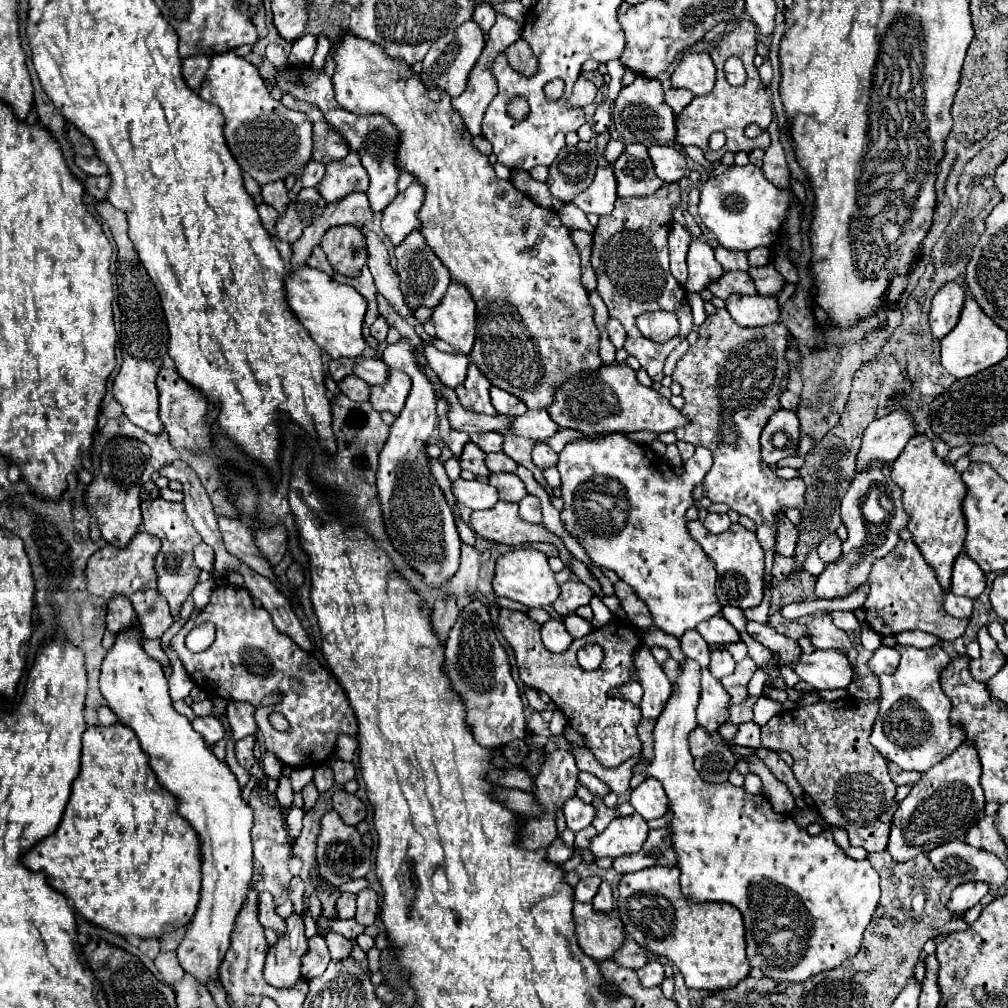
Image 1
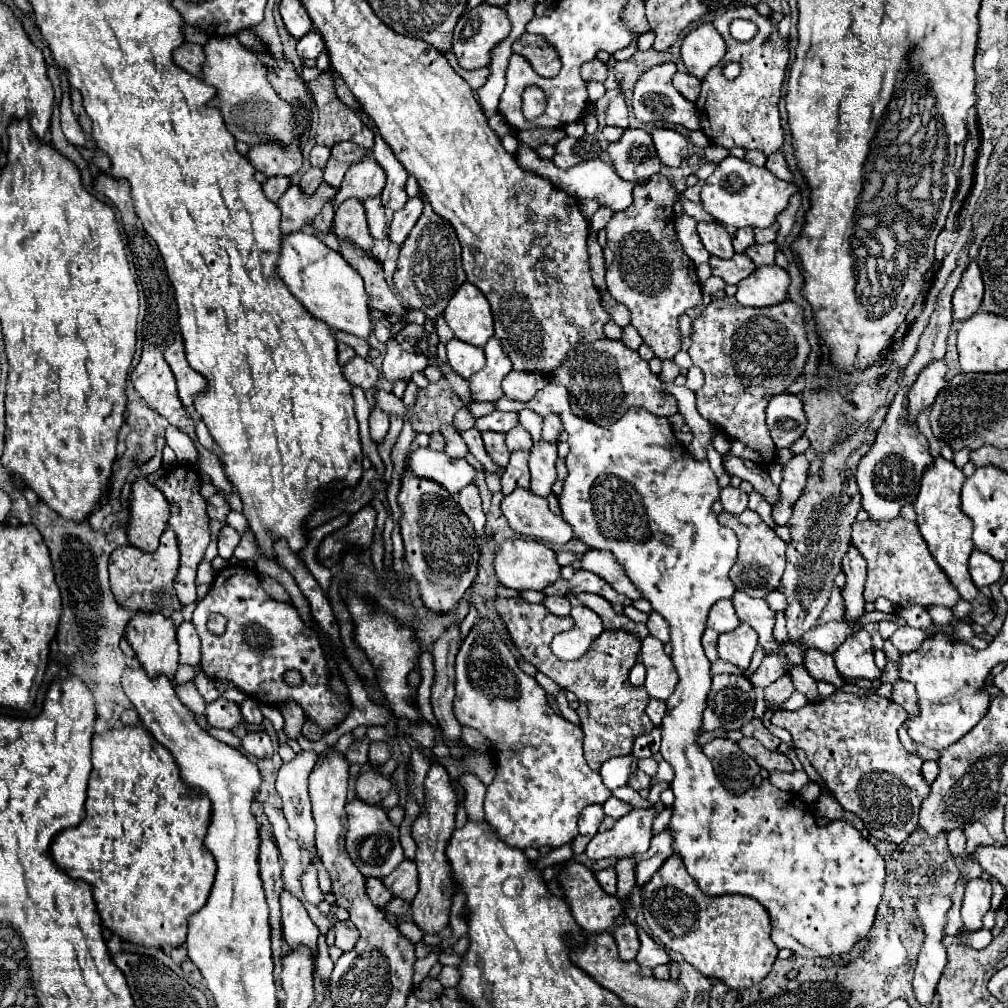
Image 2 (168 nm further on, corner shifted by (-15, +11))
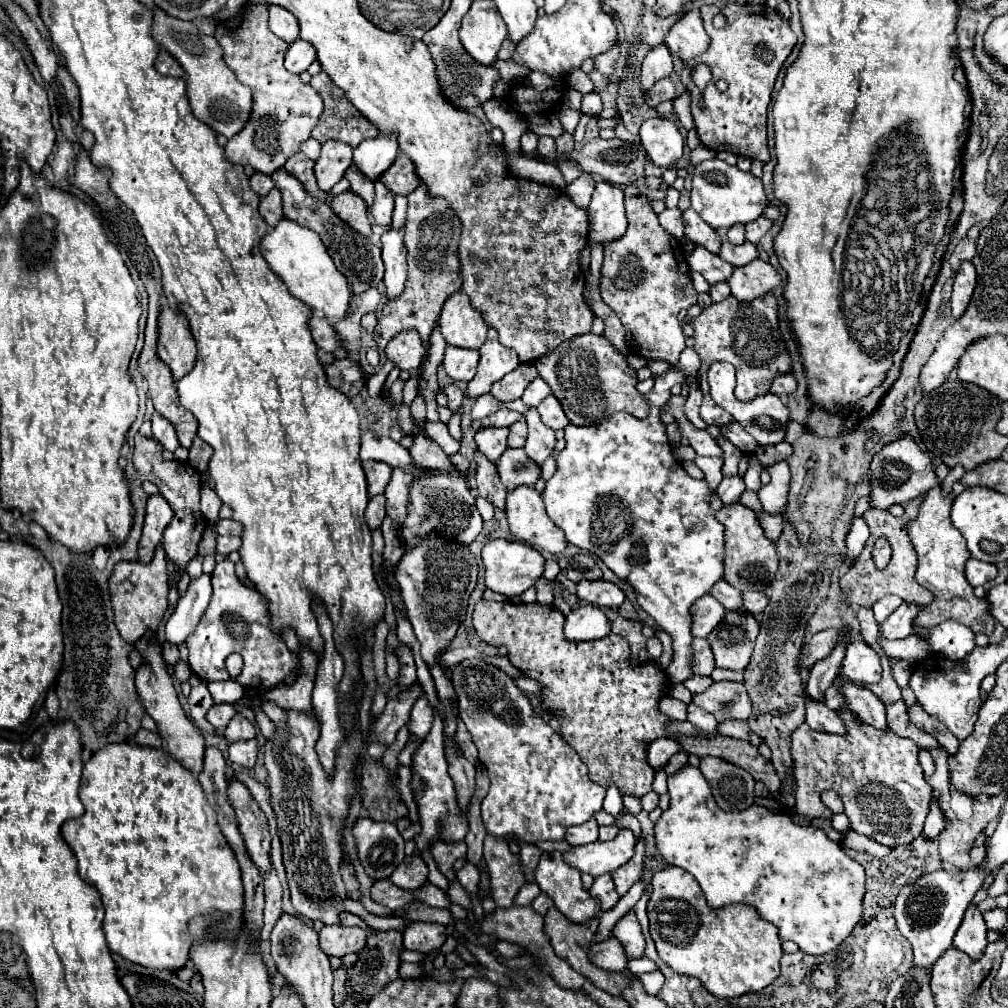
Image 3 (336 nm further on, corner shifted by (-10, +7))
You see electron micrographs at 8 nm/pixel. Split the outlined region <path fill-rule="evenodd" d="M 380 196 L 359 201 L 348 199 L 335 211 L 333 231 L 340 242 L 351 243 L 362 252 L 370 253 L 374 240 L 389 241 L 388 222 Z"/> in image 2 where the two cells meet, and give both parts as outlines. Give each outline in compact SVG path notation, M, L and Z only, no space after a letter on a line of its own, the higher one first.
M380 196L365 199L362 204L366 212L371 236L374 240L389 241L388 222Z
M348 199L340 204L334 214L333 231L340 242L351 243L362 252L370 253L374 246L362 201Z

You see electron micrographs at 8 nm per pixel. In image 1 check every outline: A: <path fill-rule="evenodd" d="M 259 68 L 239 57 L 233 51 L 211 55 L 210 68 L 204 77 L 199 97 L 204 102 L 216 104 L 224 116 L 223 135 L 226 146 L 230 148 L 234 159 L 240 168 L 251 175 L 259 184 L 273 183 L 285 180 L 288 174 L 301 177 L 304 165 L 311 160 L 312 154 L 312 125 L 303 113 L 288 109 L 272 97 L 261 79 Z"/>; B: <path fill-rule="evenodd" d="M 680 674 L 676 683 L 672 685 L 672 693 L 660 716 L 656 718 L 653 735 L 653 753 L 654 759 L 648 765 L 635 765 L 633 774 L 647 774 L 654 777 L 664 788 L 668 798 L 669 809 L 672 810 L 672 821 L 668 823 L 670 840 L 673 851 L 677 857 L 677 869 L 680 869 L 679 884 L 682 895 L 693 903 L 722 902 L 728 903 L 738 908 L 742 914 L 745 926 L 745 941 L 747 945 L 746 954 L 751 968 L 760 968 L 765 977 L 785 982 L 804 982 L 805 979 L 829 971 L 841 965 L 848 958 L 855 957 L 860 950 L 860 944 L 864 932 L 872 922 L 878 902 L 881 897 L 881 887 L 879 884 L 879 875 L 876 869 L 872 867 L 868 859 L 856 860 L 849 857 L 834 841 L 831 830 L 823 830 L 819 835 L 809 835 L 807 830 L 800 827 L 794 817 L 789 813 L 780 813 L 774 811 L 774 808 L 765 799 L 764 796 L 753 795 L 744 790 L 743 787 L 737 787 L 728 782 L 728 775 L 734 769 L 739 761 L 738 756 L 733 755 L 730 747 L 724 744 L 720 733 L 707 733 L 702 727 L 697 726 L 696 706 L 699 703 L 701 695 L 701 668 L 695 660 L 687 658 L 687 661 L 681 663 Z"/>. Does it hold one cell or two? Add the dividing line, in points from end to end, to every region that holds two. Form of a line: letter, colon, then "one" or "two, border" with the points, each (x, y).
A: one
B: two, border (696, 725), (688, 736), (688, 750), (693, 759), (693, 767), (706, 781), (727, 782)

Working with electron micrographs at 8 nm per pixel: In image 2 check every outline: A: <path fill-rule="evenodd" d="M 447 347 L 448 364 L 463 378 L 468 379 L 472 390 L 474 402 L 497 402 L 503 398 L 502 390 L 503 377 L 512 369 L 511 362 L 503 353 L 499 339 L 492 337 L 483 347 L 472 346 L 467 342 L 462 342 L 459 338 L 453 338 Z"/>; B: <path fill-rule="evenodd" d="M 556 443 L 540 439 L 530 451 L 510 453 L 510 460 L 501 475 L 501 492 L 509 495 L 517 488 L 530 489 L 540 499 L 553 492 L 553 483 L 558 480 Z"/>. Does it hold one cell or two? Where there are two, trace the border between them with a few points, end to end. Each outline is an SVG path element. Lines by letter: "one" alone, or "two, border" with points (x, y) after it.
A: two, border (482, 347), (485, 363), (481, 369), (468, 379)
B: two, border (530, 451), (527, 463), (530, 488)

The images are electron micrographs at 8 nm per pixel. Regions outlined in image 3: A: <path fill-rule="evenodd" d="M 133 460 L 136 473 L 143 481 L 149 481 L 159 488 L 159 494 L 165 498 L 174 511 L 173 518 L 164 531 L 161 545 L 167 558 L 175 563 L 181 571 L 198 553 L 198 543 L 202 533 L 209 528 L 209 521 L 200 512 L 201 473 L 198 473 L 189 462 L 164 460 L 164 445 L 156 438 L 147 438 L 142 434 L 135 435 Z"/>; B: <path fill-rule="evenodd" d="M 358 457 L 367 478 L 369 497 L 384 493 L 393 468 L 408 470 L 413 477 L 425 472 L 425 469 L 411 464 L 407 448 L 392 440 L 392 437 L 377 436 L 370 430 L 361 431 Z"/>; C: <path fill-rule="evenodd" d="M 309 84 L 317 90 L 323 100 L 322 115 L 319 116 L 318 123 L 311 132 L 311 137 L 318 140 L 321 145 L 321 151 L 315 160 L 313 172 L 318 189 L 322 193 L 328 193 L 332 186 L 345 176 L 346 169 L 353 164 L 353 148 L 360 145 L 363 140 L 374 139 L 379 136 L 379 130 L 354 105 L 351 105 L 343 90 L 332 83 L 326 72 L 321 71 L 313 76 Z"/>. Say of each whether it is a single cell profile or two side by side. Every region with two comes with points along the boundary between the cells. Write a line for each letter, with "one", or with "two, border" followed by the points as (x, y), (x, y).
A: one
B: two, border (361, 461), (370, 459), (382, 461), (387, 463), (392, 469)
C: two, border (321, 145), (325, 141), (333, 139), (346, 143), (352, 149)

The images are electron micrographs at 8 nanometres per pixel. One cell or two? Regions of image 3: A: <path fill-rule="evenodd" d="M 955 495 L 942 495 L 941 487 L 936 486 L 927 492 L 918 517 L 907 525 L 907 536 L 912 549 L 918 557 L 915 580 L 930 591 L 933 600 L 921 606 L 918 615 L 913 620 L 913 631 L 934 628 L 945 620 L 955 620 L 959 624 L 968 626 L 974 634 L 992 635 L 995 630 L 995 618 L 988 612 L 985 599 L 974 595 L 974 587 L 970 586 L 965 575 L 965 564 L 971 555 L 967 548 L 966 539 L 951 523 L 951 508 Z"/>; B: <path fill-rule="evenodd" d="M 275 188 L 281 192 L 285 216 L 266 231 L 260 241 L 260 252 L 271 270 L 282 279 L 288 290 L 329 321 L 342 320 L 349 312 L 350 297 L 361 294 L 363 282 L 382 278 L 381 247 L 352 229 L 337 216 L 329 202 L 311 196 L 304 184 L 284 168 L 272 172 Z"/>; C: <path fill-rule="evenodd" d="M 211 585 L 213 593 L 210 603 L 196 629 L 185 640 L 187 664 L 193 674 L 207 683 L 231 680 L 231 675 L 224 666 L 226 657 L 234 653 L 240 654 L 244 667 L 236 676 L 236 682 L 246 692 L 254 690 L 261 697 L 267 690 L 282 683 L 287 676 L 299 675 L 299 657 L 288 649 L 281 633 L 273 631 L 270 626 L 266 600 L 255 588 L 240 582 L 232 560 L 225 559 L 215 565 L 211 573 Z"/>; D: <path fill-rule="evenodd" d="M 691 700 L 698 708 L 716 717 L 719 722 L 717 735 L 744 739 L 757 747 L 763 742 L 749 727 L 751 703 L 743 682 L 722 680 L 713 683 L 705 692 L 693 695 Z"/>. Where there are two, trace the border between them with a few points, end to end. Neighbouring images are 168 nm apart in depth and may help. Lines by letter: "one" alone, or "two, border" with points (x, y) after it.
A: one
B: two, border (284, 217), (294, 219), (317, 235), (333, 264), (345, 278), (352, 292)
C: one
D: two, border (747, 721), (729, 718), (719, 722)

